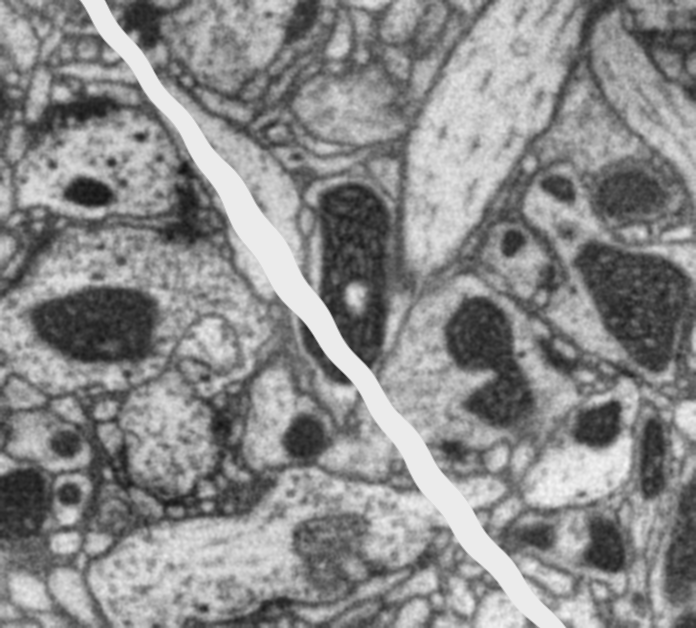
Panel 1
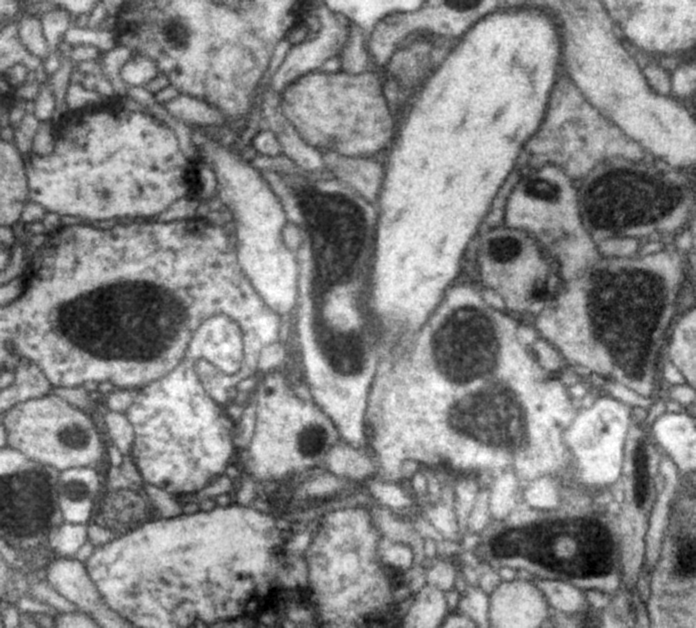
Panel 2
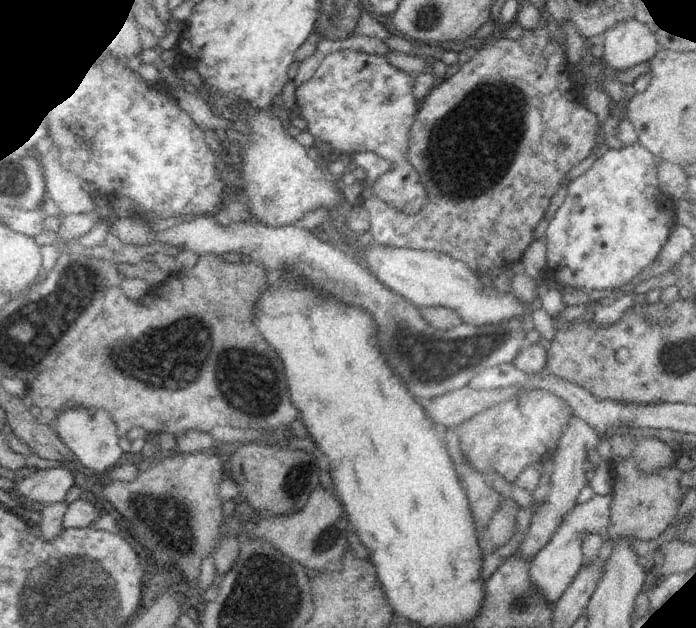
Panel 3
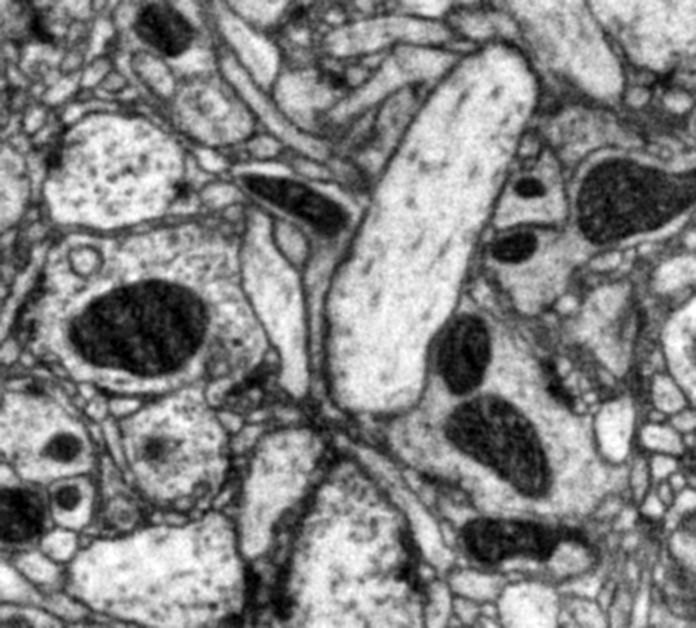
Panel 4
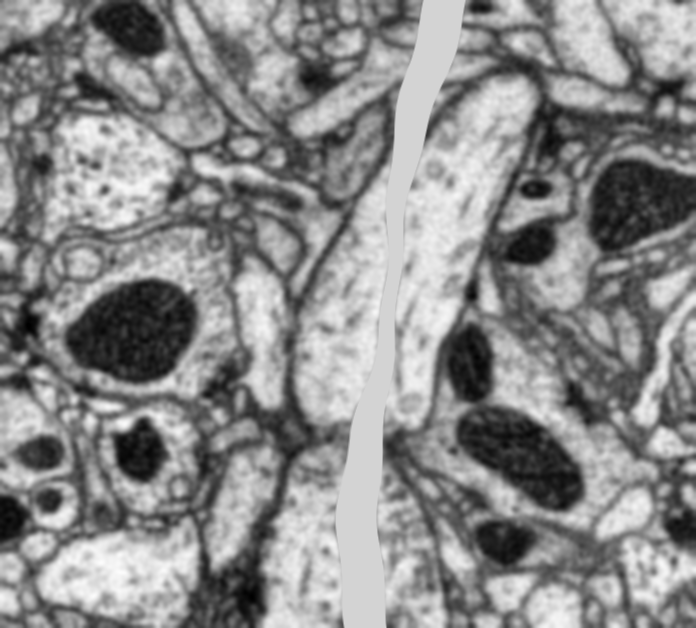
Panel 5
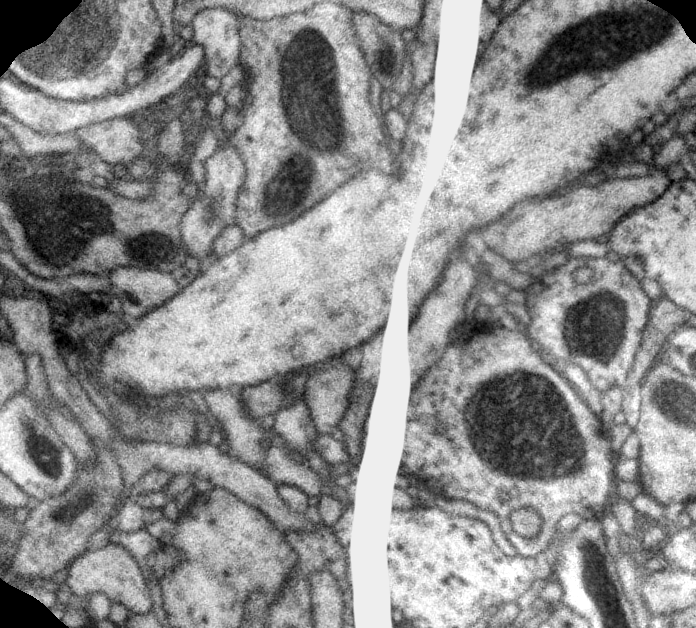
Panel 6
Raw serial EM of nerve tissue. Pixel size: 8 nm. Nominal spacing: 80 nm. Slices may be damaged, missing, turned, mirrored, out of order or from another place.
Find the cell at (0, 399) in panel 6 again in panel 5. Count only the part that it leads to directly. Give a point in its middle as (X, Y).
(583, 38)

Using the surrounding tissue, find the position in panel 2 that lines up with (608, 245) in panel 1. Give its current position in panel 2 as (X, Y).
(601, 250)

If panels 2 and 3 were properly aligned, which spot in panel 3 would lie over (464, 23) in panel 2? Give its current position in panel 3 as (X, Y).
(499, 588)

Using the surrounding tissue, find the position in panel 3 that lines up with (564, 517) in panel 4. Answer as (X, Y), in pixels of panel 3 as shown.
(54, 352)

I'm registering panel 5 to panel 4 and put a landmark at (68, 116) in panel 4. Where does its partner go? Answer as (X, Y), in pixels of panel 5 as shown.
(51, 115)

